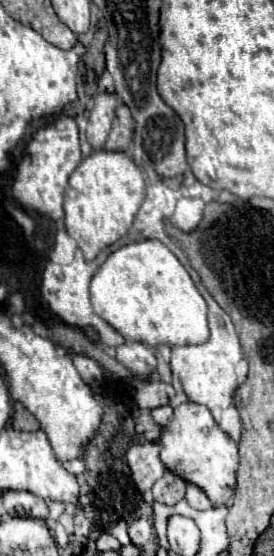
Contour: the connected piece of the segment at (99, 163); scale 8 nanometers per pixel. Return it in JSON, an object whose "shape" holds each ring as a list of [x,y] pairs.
{"shape":[[[92,151],[70,177],[70,189],[64,195],[66,233],[78,243],[86,261],[96,259],[108,245],[114,245],[132,227],[132,221],[144,201],[146,185],[142,171],[124,153]]]}

